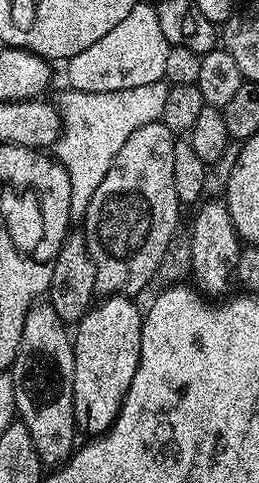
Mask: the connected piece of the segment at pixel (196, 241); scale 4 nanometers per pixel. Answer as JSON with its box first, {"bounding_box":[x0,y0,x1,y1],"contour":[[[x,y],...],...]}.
{"bounding_box":[191,199,241,299],"contour":[[[207,199],[198,209],[191,223],[191,273],[195,276],[193,285],[208,298],[223,299],[232,292],[231,285],[236,284],[235,272],[241,238],[237,227],[233,227],[233,215],[229,215],[226,200]]]}

